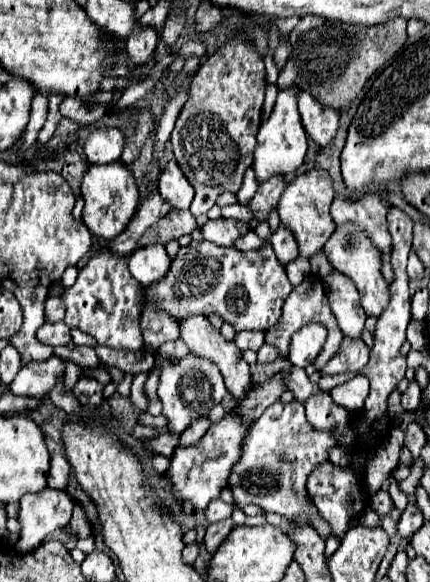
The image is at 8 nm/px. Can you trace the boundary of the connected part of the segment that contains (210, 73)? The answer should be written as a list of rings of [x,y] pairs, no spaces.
[[[240,35],[232,39],[228,45],[224,45],[218,53],[206,59],[206,63],[198,69],[198,73],[192,79],[190,87],[190,99],[184,105],[176,127],[172,131],[172,145],[174,155],[184,171],[190,185],[196,189],[196,197],[190,205],[190,211],[194,217],[206,215],[214,203],[216,197],[224,191],[236,193],[242,185],[242,177],[246,169],[252,165],[252,155],[256,147],[256,131],[260,127],[260,113],[264,105],[264,89],[266,89],[266,71],[260,55],[246,43],[246,37]]]

